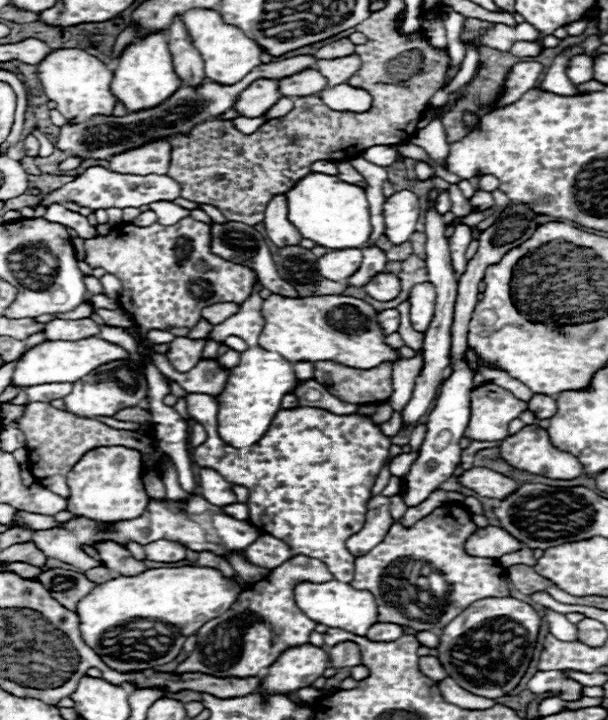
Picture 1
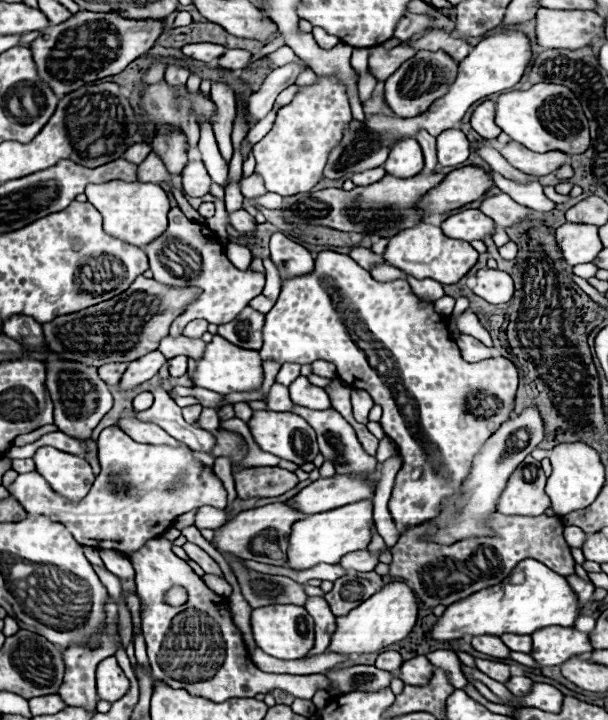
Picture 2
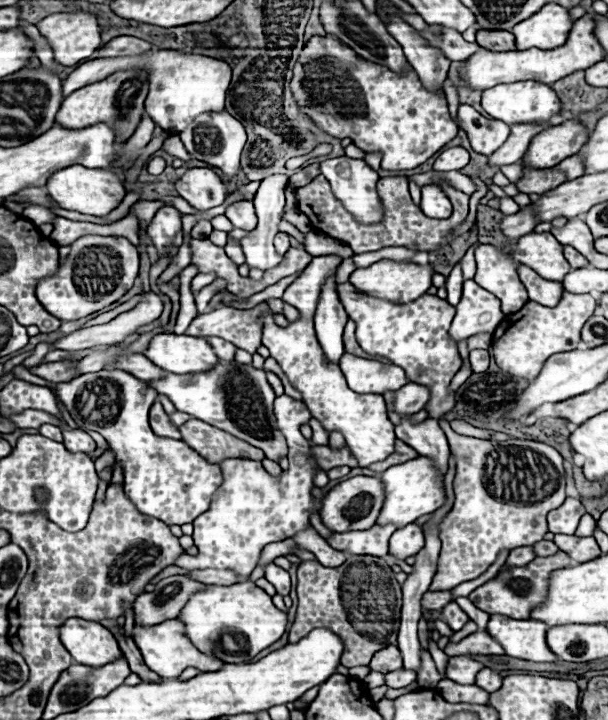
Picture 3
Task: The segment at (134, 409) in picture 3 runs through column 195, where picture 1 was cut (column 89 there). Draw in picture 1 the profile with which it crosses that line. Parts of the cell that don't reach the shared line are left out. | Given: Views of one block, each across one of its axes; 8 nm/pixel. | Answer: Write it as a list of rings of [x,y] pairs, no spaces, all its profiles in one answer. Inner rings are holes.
[[[100,446],[86,452],[80,462],[66,474],[66,484],[70,488],[68,512],[74,516],[84,516],[96,522],[122,522],[144,514],[148,508],[148,494],[142,484],[142,454],[126,446]]]

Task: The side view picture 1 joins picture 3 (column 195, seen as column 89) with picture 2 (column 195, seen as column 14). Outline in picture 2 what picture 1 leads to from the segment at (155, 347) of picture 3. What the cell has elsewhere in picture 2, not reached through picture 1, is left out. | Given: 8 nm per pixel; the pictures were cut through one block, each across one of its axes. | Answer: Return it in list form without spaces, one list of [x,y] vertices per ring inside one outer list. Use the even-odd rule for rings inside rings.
[[[214,336],[212,342],[206,344],[204,354],[200,360],[196,360],[196,372],[192,374],[192,382],[198,388],[206,388],[218,394],[230,394],[230,392],[246,392],[252,388],[258,388],[262,384],[262,360],[256,350],[244,350],[240,346],[230,344],[228,340]]]

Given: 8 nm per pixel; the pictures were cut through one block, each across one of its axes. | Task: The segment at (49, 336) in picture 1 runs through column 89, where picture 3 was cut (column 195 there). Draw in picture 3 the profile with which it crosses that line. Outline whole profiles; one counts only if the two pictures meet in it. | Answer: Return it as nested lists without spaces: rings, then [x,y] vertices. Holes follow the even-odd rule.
[[[262,302],[250,310],[238,310],[232,306],[222,306],[212,310],[210,314],[202,314],[192,320],[184,334],[196,338],[220,336],[238,348],[256,354],[256,348],[262,346],[262,324],[264,324],[264,310],[268,306]]]

